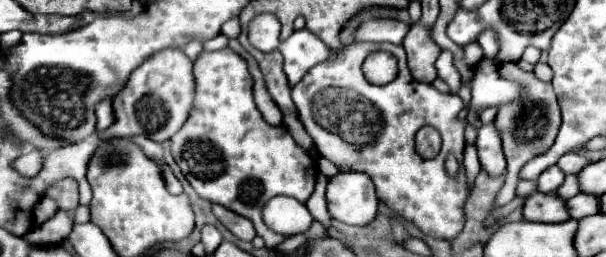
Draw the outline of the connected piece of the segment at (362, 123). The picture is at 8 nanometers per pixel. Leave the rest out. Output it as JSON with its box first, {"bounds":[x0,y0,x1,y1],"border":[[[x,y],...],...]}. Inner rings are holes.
{"bounds":[292,43,526,239],"border":[[[352,43],[348,47],[342,47],[336,57],[330,57],[328,61],[312,67],[298,85],[292,87],[292,101],[298,109],[298,117],[304,125],[304,129],[308,131],[308,135],[314,139],[316,151],[320,157],[332,161],[340,171],[360,171],[366,173],[374,185],[376,185],[376,195],[382,203],[386,203],[386,207],[390,211],[394,211],[396,215],[400,215],[404,221],[416,225],[422,233],[436,237],[436,239],[452,239],[456,237],[456,233],[460,233],[460,229],[464,227],[464,205],[468,195],[472,193],[472,185],[466,181],[464,175],[463,149],[465,148],[465,129],[466,125],[472,125],[474,129],[480,129],[480,113],[486,107],[500,107],[512,101],[522,99],[526,93],[526,87],[520,81],[510,81],[504,79],[498,73],[498,67],[494,65],[494,61],[480,61],[476,75],[474,75],[474,87],[472,87],[472,99],[466,105],[458,95],[444,95],[440,91],[436,91],[432,85],[428,83],[420,83],[416,81],[406,65],[406,53],[400,45],[392,45],[392,43]],[[370,51],[390,51],[392,55],[396,55],[398,59],[398,77],[382,87],[376,87],[372,83],[368,83],[362,75],[362,63],[364,57]],[[462,109],[468,109],[468,115],[464,121],[458,121],[456,115]],[[420,127],[436,127],[440,137],[442,137],[442,149],[438,153],[438,157],[434,159],[422,159],[416,151],[414,151],[414,135],[418,133]],[[448,153],[454,153],[458,163],[460,163],[460,173],[456,179],[450,179],[444,171],[444,159]]]}

